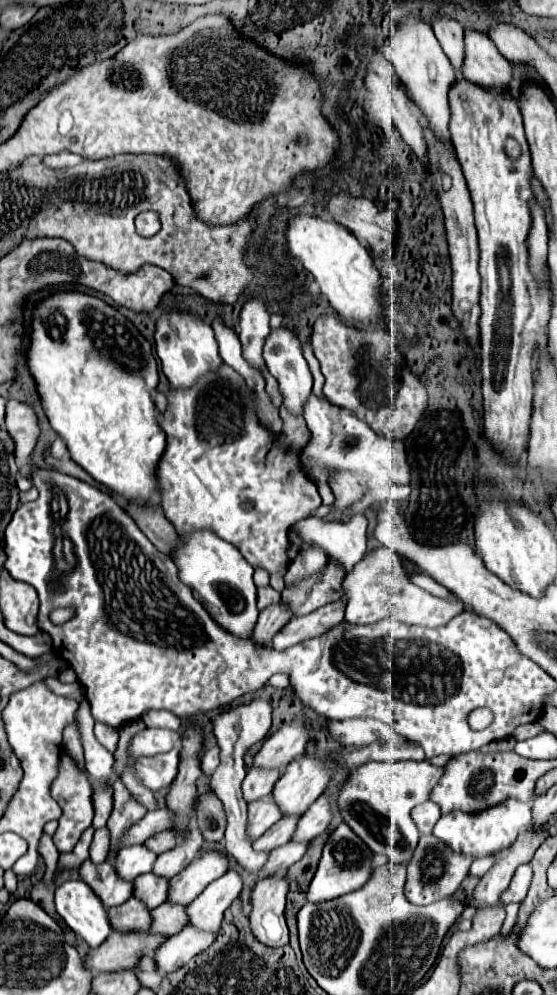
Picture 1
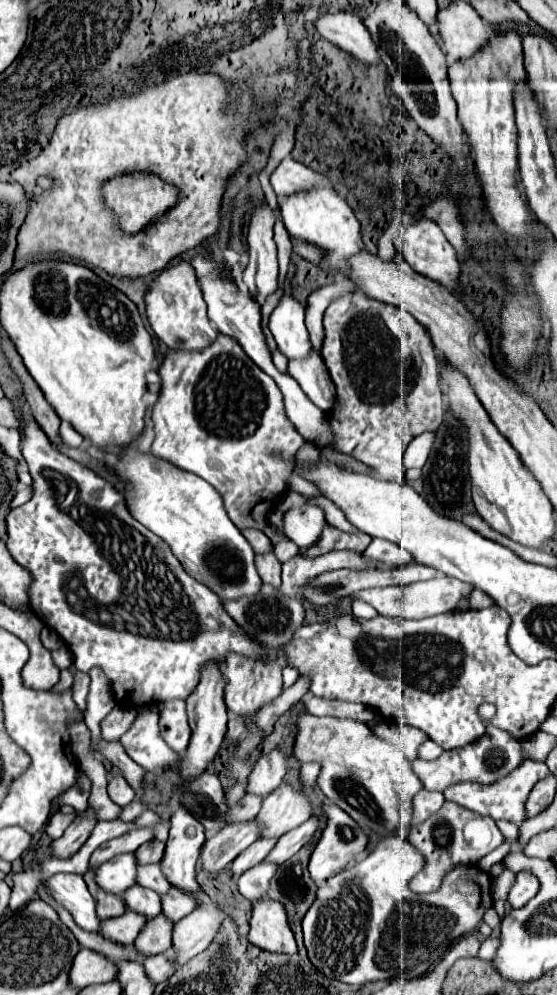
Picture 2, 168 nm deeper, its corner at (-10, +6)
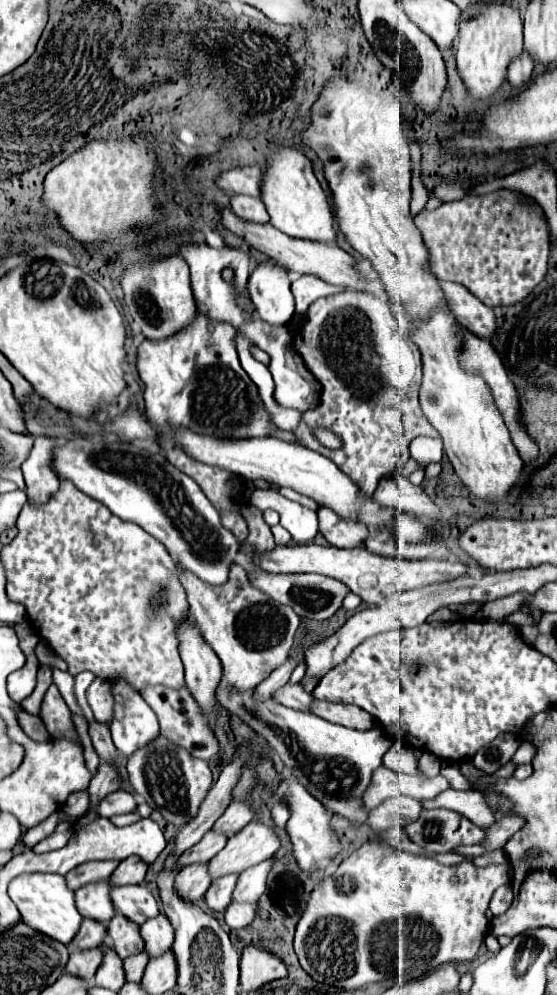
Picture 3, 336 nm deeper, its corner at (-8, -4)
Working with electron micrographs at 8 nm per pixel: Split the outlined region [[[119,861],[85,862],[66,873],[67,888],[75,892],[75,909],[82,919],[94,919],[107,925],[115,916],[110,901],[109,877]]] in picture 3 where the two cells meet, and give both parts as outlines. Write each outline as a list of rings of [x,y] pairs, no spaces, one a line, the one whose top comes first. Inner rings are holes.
[[[91,861],[78,865],[63,876],[66,886],[76,893],[86,885],[103,882],[109,879],[118,863],[119,861]]]
[[[109,879],[79,889],[75,893],[75,909],[80,913],[80,917],[107,925],[115,916],[110,890]]]

